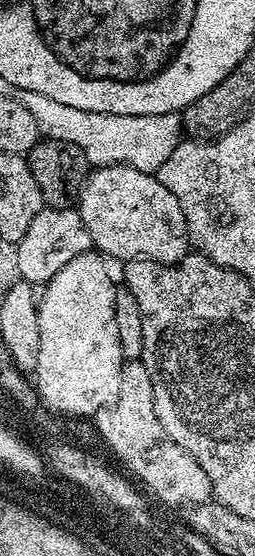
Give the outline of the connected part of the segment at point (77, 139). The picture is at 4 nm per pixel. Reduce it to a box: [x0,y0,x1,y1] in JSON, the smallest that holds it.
[18,91,182,173]

